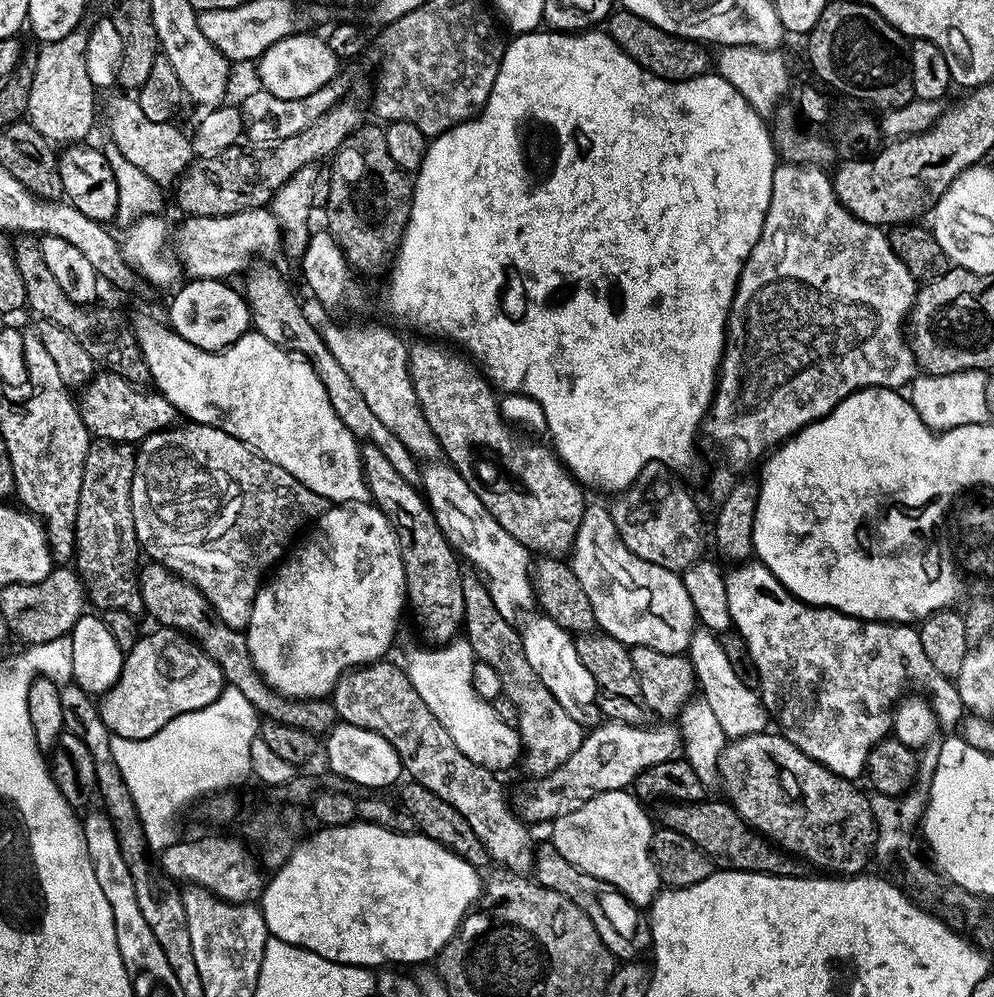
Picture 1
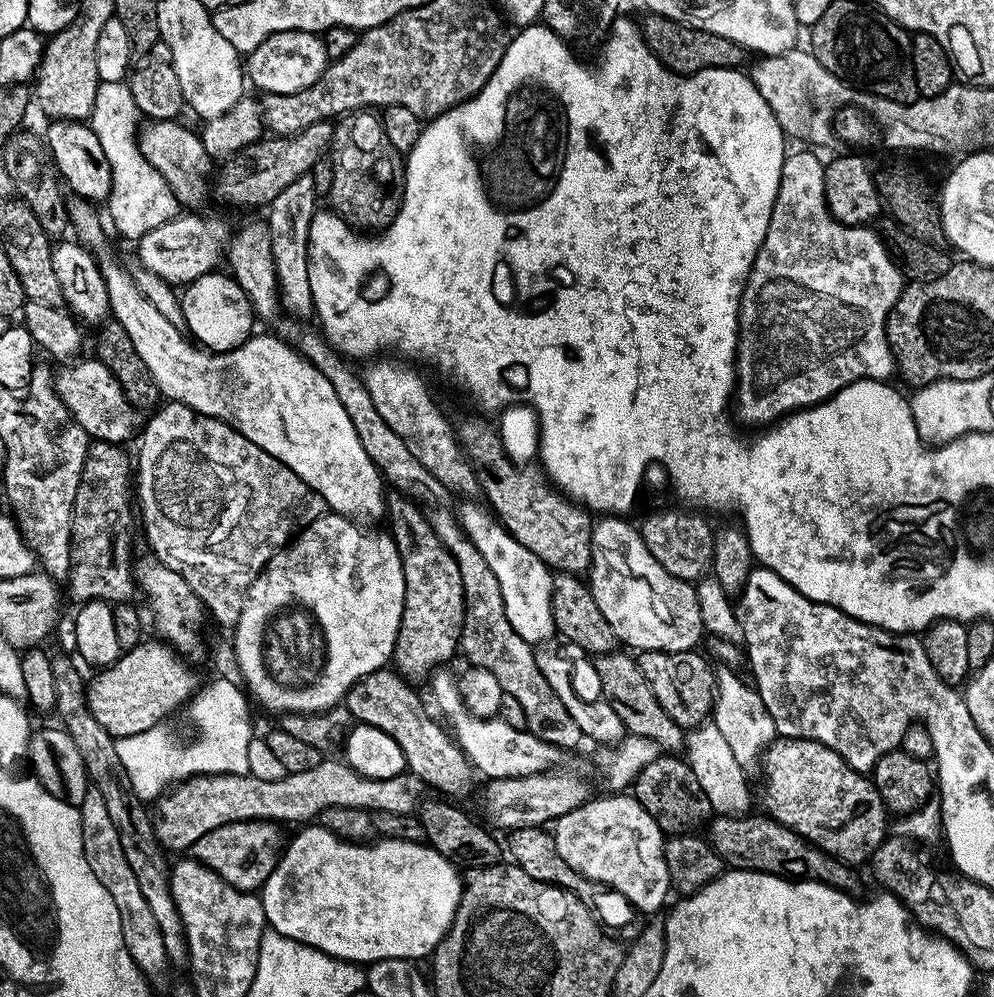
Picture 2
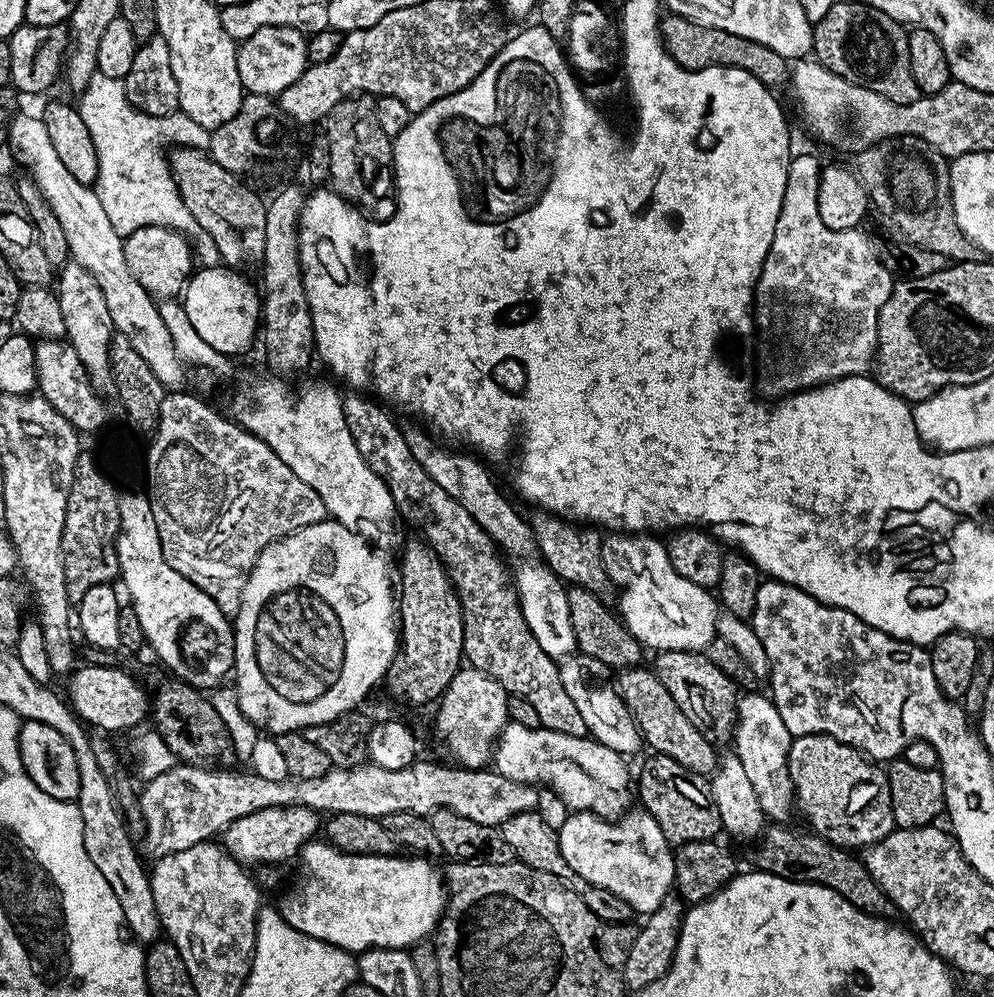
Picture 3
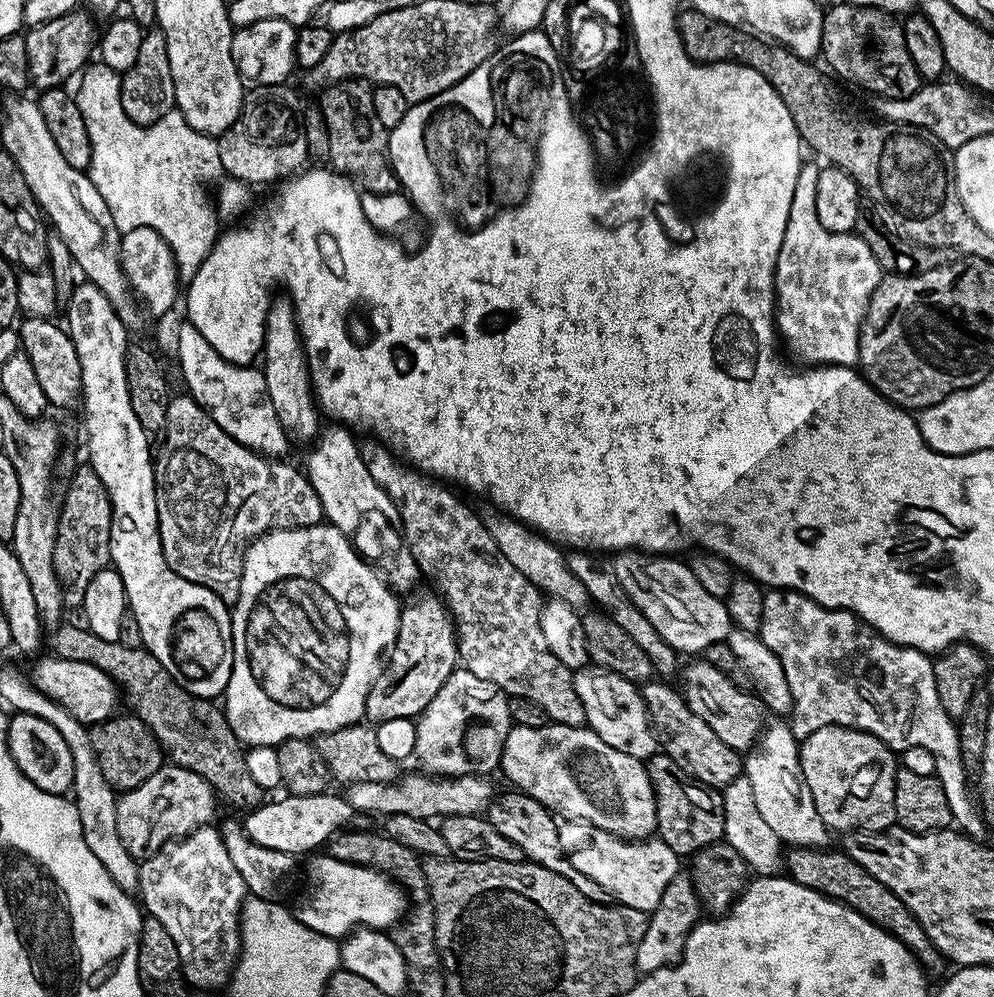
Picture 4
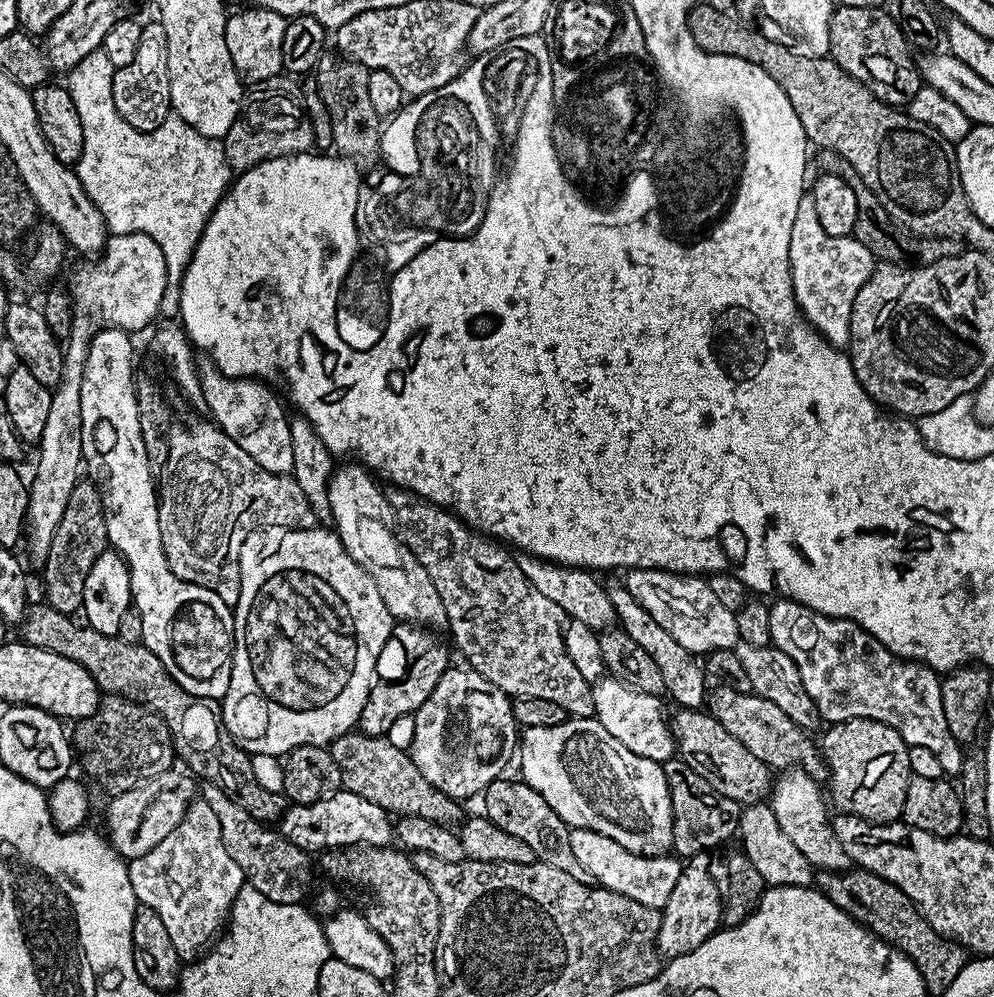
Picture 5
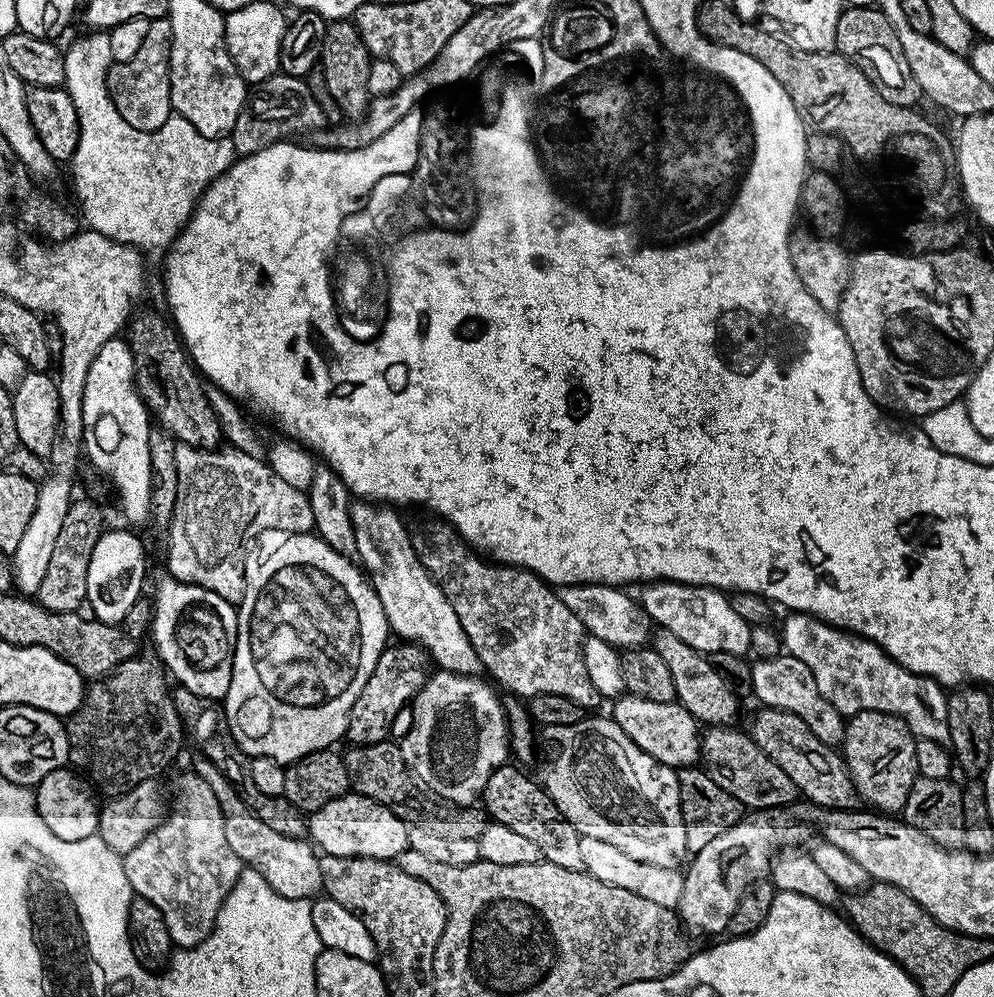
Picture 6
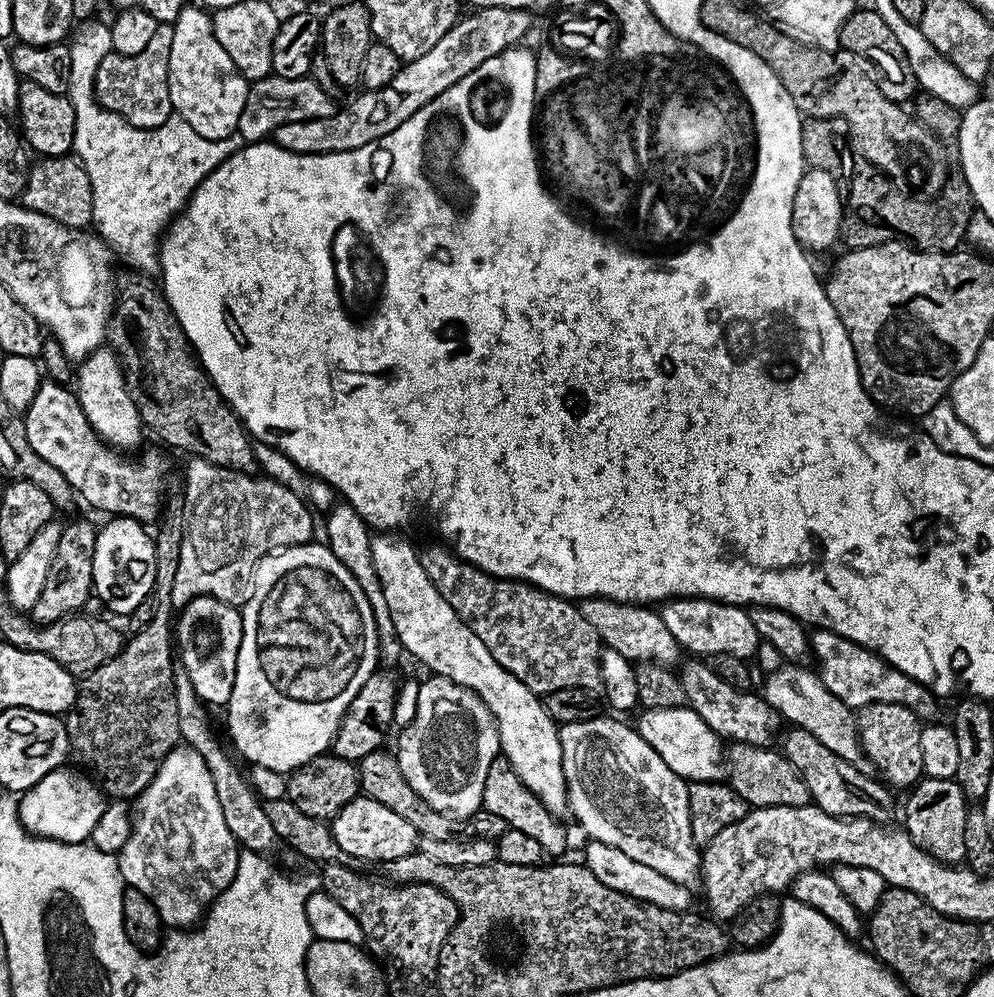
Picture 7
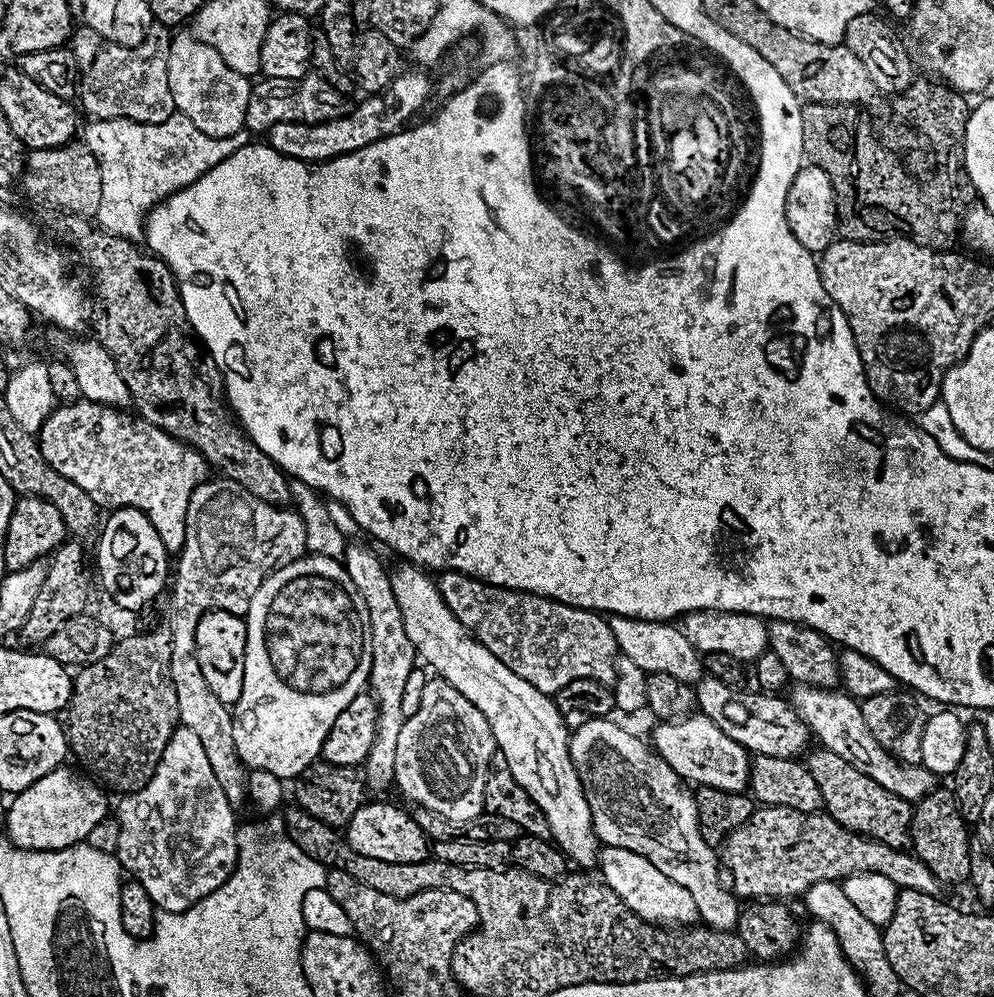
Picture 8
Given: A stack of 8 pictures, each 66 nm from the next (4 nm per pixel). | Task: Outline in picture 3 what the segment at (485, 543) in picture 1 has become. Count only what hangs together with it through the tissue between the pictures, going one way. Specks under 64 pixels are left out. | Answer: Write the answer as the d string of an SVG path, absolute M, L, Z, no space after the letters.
M520 562L517 563L520 565L514 568L514 583L516 594L520 597L520 609L538 646L542 646L542 650L546 650L546 654L550 654L553 660L560 662L577 651L574 626L570 622L568 588L546 564L532 563L536 562Z

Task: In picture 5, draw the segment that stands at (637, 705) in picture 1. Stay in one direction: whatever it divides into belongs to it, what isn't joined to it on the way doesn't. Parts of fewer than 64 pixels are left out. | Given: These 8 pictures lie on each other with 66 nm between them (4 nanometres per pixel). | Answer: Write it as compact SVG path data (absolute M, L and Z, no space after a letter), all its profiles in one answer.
M680 708L671 713L670 727L672 735L676 737L676 752L694 774L702 774L718 794L726 794L726 798L735 800L741 806L763 801L769 795L774 783L773 773L767 764L762 763L730 730L722 726L712 717L711 711L695 708Z

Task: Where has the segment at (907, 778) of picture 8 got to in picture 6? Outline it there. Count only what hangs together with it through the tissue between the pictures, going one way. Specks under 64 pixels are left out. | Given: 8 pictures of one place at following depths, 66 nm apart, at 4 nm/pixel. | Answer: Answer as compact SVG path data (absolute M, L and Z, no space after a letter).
M781 654L765 660L757 659L752 664L752 696L760 699L763 707L781 708L790 714L798 714L798 718L802 718L802 722L806 722L808 729L822 742L836 746L843 741L845 717L833 710L822 694L818 694L810 666L806 666L806 662L798 662L798 658Z

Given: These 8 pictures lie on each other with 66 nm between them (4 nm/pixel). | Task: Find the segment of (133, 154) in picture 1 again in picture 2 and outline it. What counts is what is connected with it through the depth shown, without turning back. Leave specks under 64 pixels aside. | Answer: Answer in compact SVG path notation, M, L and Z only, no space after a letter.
M153 120L139 129L138 143L146 162L166 178L177 201L188 207L185 209L199 209L196 207L207 198L208 192L210 196L210 181L214 176L214 158L206 150L201 133L183 128L176 120Z

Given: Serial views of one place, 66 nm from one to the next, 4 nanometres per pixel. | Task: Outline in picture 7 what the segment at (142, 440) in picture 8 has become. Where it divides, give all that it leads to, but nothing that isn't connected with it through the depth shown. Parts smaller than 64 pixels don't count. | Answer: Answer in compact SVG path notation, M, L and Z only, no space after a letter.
M41 383L30 406L23 413L26 442L38 458L46 458L54 470L62 470L62 478L70 482L73 493L80 496L92 508L109 512L109 517L129 515L141 522L148 519L161 507L160 475L164 464L156 452L139 453L140 460L127 460L127 455L113 450L96 435L88 425L88 415L80 405L77 393L63 384Z

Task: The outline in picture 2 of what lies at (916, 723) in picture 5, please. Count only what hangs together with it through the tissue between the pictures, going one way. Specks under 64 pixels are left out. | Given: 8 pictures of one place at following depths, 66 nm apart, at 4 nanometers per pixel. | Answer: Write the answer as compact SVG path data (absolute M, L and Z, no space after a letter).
M756 566L752 569L747 588L744 589L742 599L735 605L735 609L737 616L740 617L744 635L743 645L746 647L750 665L750 676L756 679L754 688L760 693L762 702L765 703L766 710L770 712L776 731L781 737L789 740L818 742L822 746L834 750L854 771L868 774L878 762L878 758L882 758L887 752L897 751L901 747L903 736L908 728L917 722L929 732L930 738L933 739L935 752L944 752L944 744L948 744L948 740L952 736L957 734L968 736L977 732L974 718L970 718L970 710L966 710L963 695L953 685L942 682L942 678L938 678L938 674L934 674L934 666L930 666L930 658L926 654L923 639L919 635L887 632L885 628L875 628L872 624L855 620L854 617L847 616L834 606L814 602L803 596L798 590L794 590L794 586L787 584L778 574L774 574L769 568L763 566Z

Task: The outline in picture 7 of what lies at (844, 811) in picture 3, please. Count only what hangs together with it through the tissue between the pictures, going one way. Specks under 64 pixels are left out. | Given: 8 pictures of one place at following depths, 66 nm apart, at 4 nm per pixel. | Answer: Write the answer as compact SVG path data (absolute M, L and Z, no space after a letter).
M874 702L859 709L855 713L855 718L856 733L860 735L860 748L864 751L867 763L872 763L880 771L879 779L893 789L911 789L916 781L924 776L922 751L919 745L921 717L901 704Z

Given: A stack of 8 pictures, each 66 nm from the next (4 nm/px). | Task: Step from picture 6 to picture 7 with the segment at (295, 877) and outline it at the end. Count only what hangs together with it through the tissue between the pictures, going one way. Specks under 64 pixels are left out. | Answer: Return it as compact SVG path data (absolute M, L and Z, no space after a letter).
M180 670L175 673L174 679L181 741L187 747L198 750L198 754L202 754L206 762L206 770L210 770L210 778L214 778L214 791L218 793L218 802L222 805L222 818L226 818L226 826L230 834L234 834L236 843L249 852L271 853L271 848L277 847L278 841L274 826L270 826L270 818L266 818L266 810L260 797L253 792L252 785L249 784L242 768L240 772L239 766L228 757L229 749L227 747L224 749L220 745L219 738L212 733L212 724L208 721L209 709L194 690L190 678Z

